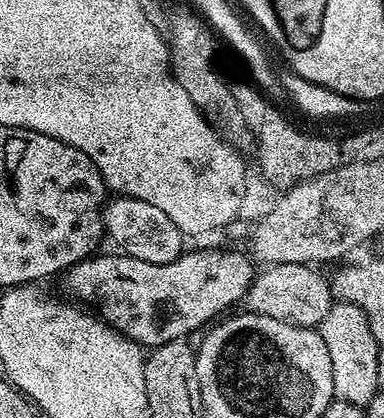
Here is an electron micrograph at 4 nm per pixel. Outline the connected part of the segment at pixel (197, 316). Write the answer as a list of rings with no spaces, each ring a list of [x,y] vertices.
[[[190,249],[167,264],[140,261],[123,253],[102,254],[95,253],[89,259],[81,259],[76,265],[72,265],[69,271],[65,272],[63,279],[66,280],[63,281],[62,287],[71,295],[67,296],[79,304],[102,303],[100,317],[103,321],[109,327],[115,327],[121,335],[136,341],[143,349],[153,349],[168,341],[186,339],[193,331],[201,332],[211,321],[229,312],[231,310],[229,307],[233,303],[241,304],[245,300],[246,291],[256,274],[251,256],[246,253],[241,255],[238,251],[191,251]]]

